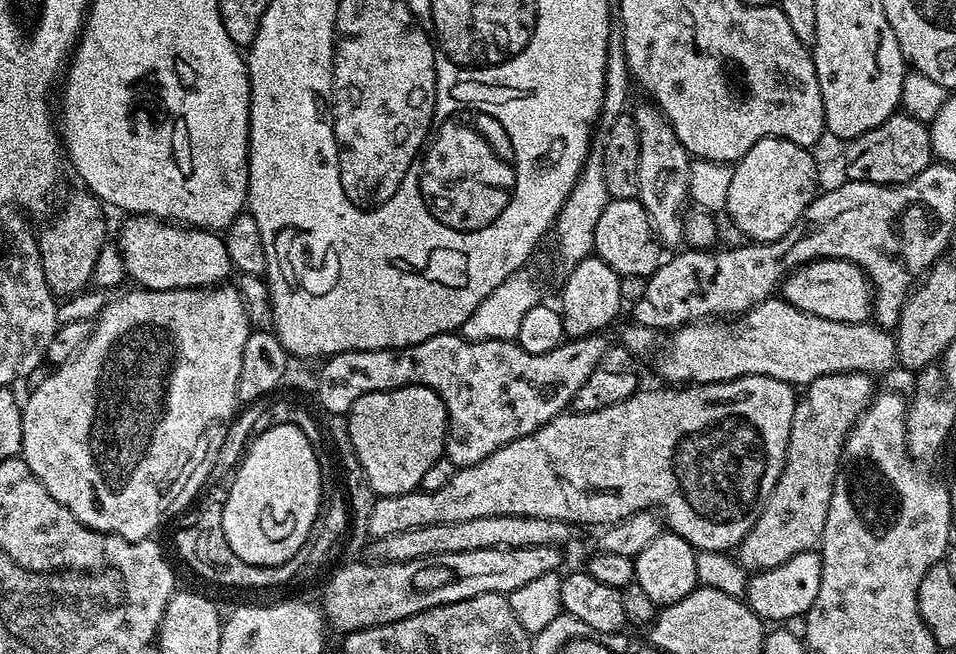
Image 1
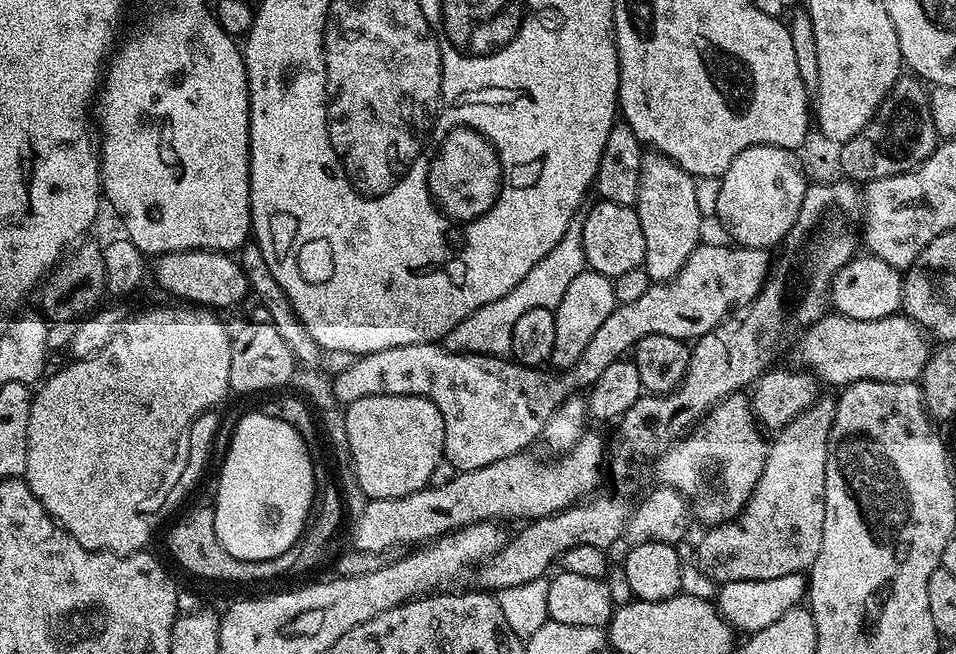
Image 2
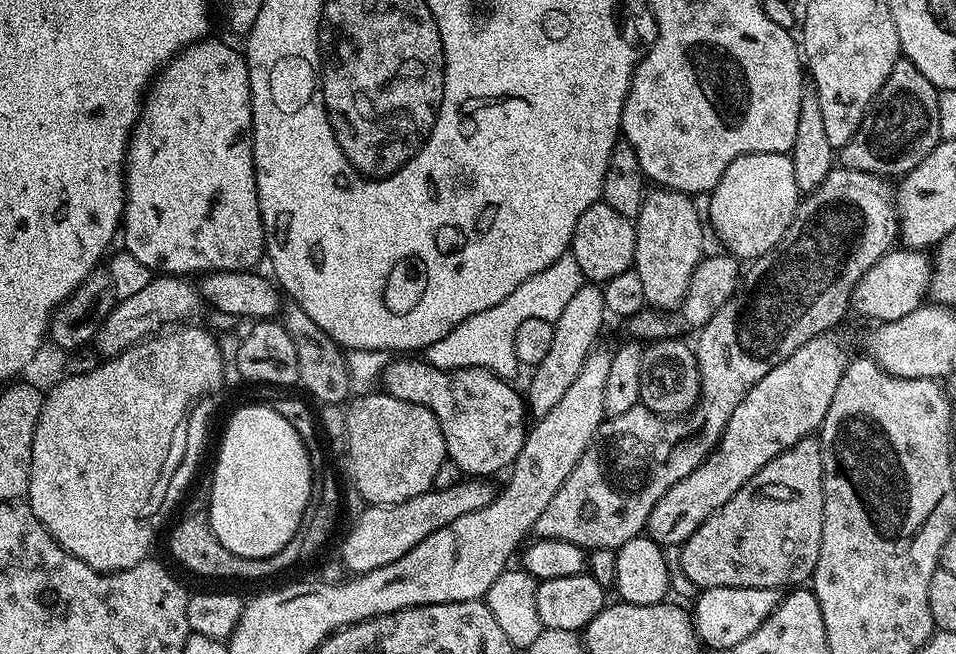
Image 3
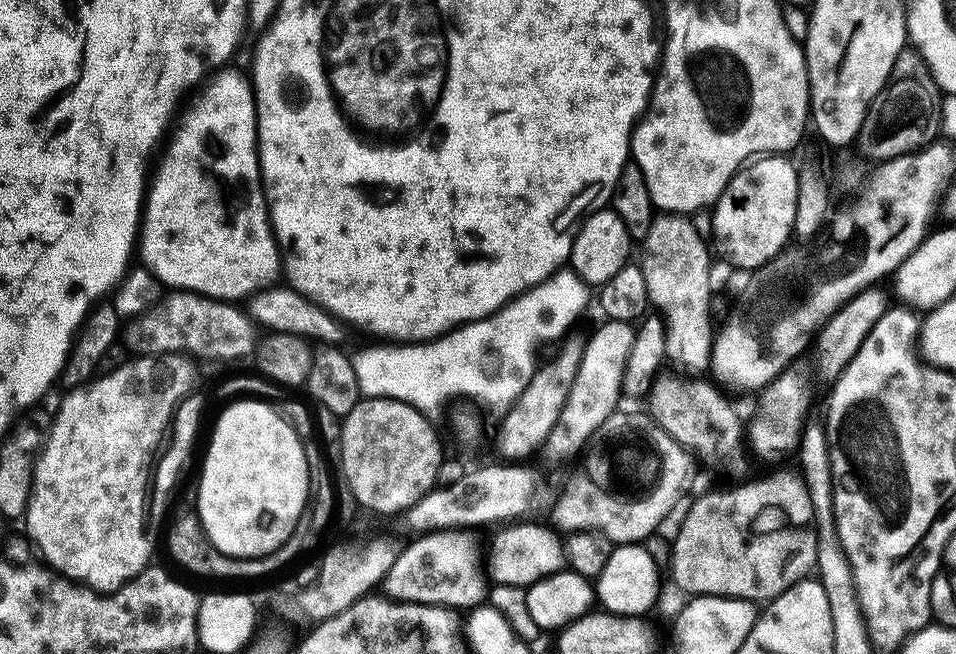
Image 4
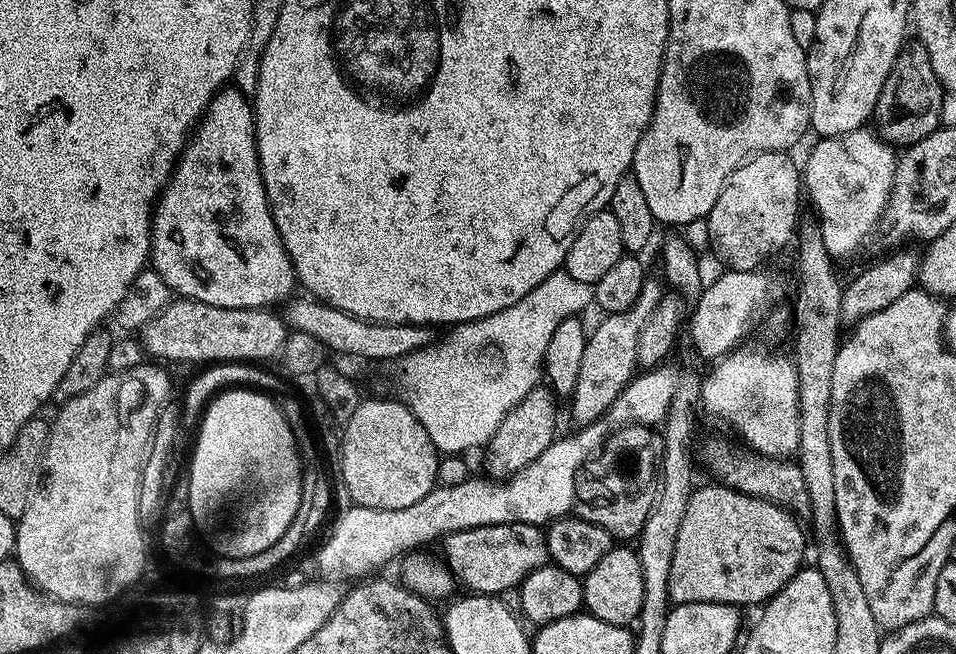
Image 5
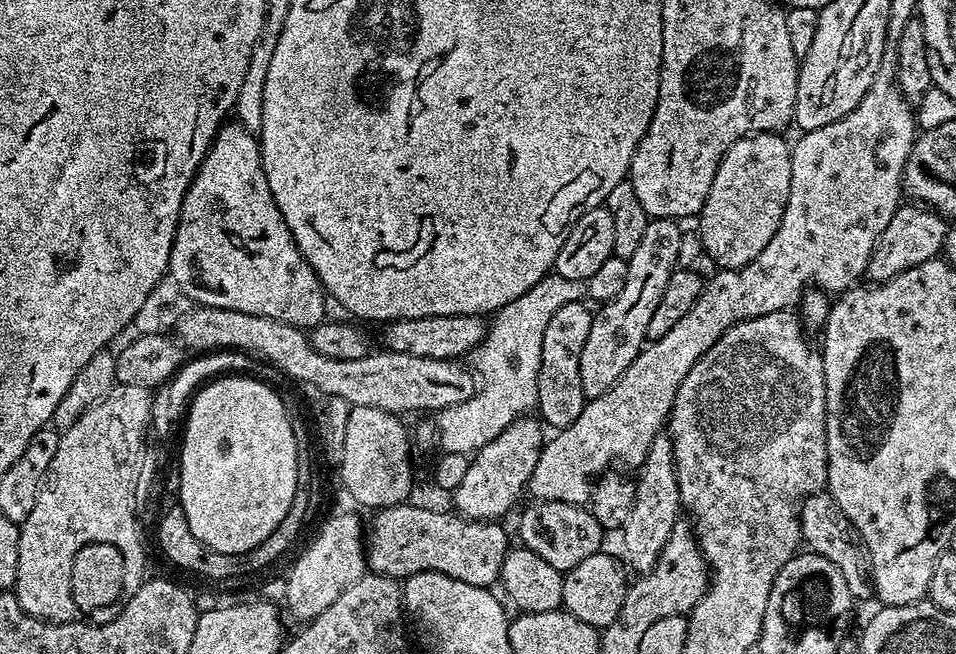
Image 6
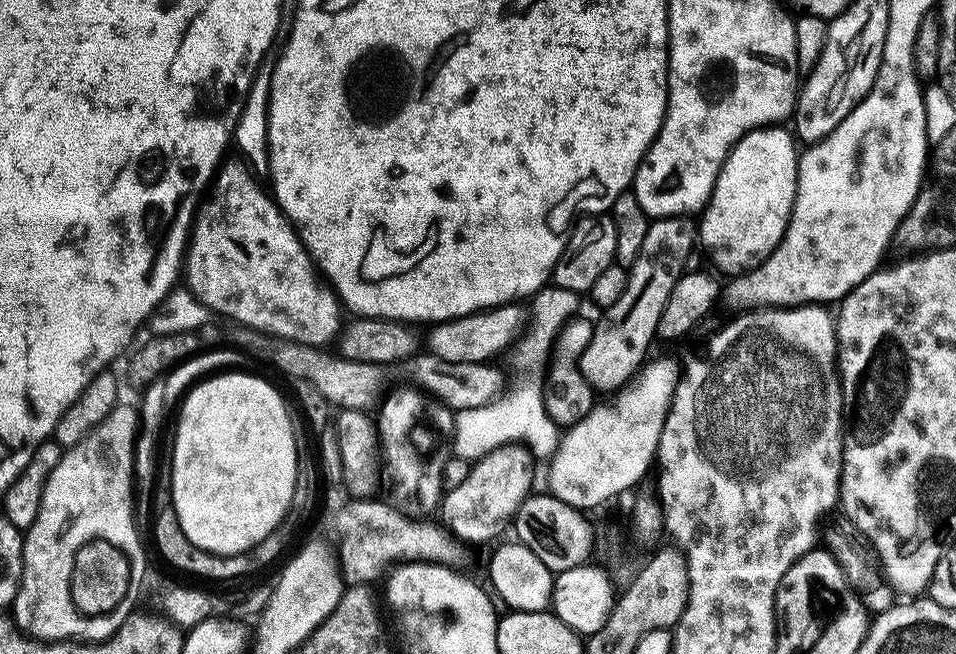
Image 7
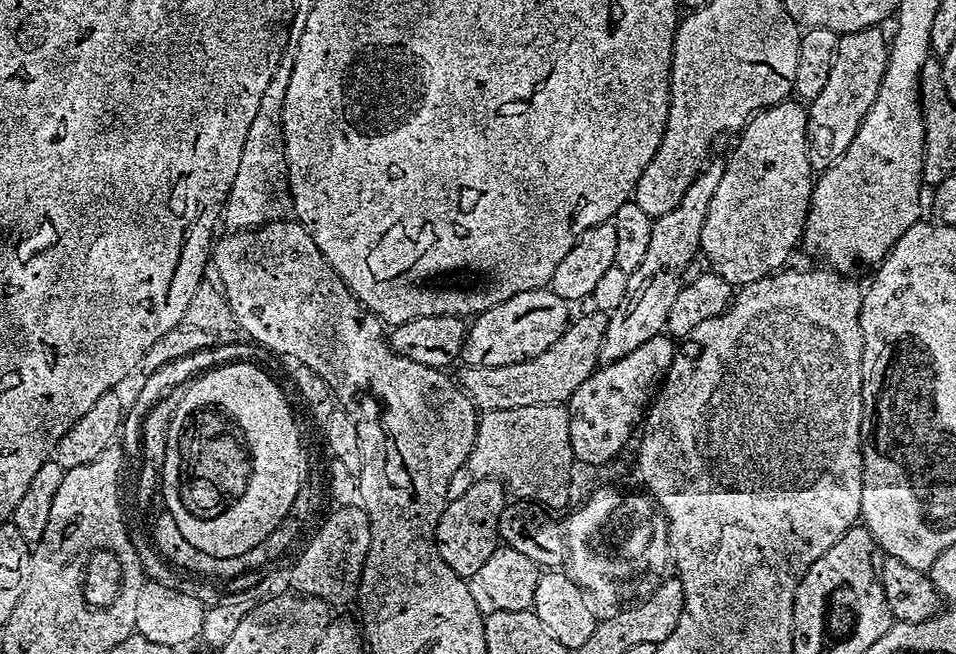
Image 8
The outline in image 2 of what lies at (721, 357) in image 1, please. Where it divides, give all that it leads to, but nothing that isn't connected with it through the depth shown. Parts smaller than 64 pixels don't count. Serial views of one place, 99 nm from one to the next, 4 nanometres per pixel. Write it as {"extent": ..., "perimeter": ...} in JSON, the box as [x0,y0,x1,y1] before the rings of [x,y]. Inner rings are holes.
{"extent":[795,314,930,386],"perimeter":[[[825,314],[818,322],[805,328],[795,341],[796,356],[803,367],[813,373],[817,381],[828,384],[847,386],[859,380],[881,380],[895,384],[907,384],[919,381],[922,370],[926,366],[930,355],[929,337],[924,329],[914,323],[909,316],[897,314],[878,318],[877,320],[859,320],[846,318],[839,314]]]}

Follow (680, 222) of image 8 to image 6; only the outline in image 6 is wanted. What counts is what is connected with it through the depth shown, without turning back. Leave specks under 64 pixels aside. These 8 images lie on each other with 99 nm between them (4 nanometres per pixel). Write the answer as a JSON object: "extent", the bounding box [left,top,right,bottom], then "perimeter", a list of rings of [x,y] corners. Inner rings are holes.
{"extent":[580,218,680,398],"perimeter":[[[652,218],[642,234],[638,250],[628,260],[628,278],[622,294],[616,300],[609,300],[593,315],[586,344],[582,347],[580,362],[580,385],[588,398],[606,394],[622,378],[622,374],[634,362],[640,349],[645,347],[646,326],[658,302],[662,298],[671,274],[678,268],[676,259],[680,256],[680,228],[675,219]]]}

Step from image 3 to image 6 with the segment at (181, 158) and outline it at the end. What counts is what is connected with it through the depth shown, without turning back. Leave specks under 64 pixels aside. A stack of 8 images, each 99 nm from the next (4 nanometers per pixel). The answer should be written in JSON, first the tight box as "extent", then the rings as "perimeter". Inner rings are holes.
{"extent":[167,122,326,330],"perimeter":[[[225,122],[216,131],[196,176],[184,192],[178,226],[170,250],[167,275],[184,289],[189,301],[205,308],[258,314],[301,330],[325,323],[326,293],[312,267],[298,250],[266,182],[257,137],[239,122]]]}

